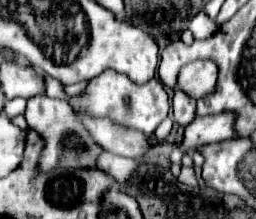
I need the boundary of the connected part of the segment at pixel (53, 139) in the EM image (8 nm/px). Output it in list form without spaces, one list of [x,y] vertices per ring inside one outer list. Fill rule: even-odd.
[[[42,94],[42,96],[28,100],[28,108],[26,108],[24,116],[26,116],[28,126],[34,132],[38,132],[42,138],[42,152],[38,156],[36,172],[44,174],[44,172],[50,172],[58,166],[64,166],[64,168],[96,168],[98,156],[102,154],[102,150],[98,148],[96,140],[92,140],[92,134],[78,120],[78,116],[74,114],[74,110],[70,108],[68,102],[52,100],[52,98]]]

